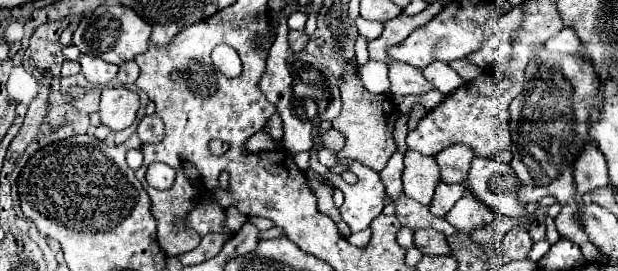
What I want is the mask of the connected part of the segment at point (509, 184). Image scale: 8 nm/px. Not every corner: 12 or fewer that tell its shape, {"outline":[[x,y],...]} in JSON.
{"outline":[[475,157],[467,187],[501,215],[525,215],[507,163]]}

